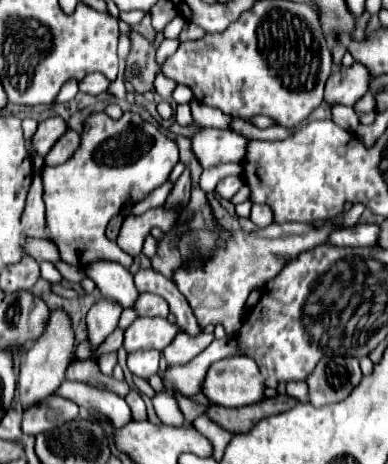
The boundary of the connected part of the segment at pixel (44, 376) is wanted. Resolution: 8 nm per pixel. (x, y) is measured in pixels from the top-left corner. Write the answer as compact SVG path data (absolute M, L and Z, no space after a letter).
M56 310L50 314L46 332L32 344L28 354L24 356L24 362L20 366L20 378L18 378L18 400L22 410L28 406L34 406L36 402L44 400L52 392L60 388L60 384L66 378L66 368L72 364L72 346L74 346L74 332L70 318Z

